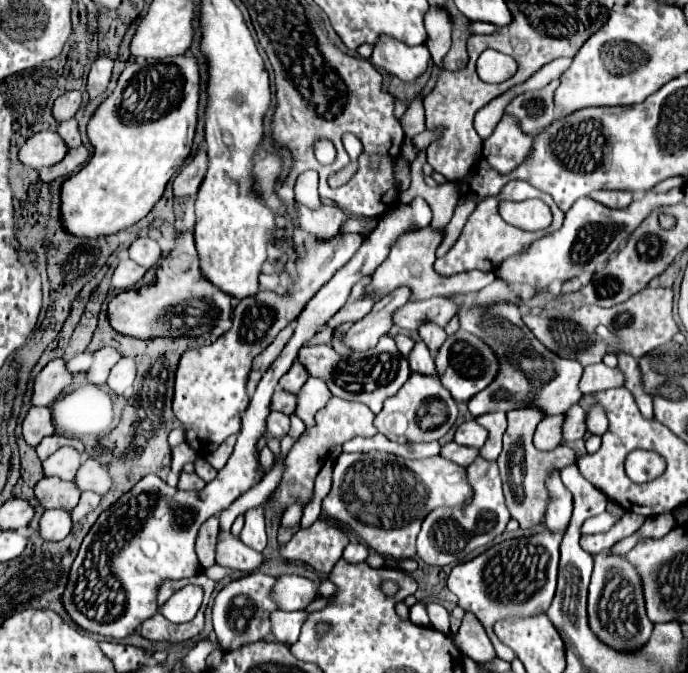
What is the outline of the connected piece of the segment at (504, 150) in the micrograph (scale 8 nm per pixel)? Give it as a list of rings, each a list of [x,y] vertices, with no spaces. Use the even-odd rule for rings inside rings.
[[[503,117],[493,135],[483,143],[483,157],[491,169],[507,175],[527,161],[531,147],[531,137],[527,137],[515,121],[507,121],[507,117]]]

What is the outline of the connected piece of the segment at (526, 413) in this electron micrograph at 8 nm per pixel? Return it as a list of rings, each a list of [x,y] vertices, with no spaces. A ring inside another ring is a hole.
[[[519,407],[507,413],[509,427],[503,435],[503,451],[497,459],[501,479],[503,479],[503,491],[505,491],[505,501],[507,509],[513,519],[519,521],[521,529],[531,529],[537,527],[545,519],[545,511],[549,505],[549,489],[547,489],[547,479],[555,473],[561,471],[567,465],[573,465],[577,461],[575,451],[565,447],[565,455],[553,455],[551,453],[541,453],[533,447],[533,433],[535,427],[543,421],[545,413],[539,407]]]

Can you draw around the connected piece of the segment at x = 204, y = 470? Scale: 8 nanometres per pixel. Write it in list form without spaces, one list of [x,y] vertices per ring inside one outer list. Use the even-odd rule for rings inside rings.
[[[199,457],[197,461],[195,461],[195,473],[203,479],[203,481],[211,481],[211,479],[215,479],[215,469],[203,459],[203,457]]]

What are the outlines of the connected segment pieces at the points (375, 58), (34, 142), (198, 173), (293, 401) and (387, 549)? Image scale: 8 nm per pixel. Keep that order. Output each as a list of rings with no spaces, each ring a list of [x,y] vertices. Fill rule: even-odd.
[[[383,37],[383,41],[375,45],[369,61],[401,81],[415,81],[427,71],[431,53],[425,44],[408,46],[399,41],[387,41],[387,37]]]
[[[35,133],[31,139],[25,141],[25,145],[19,149],[19,161],[27,167],[41,169],[41,167],[51,167],[59,163],[67,155],[69,147],[67,143],[59,137],[59,133]]]
[[[201,145],[199,153],[187,165],[183,165],[181,173],[175,177],[173,181],[175,197],[193,197],[199,185],[203,183],[205,173],[207,173],[207,153],[205,147]]]
[[[277,387],[275,393],[273,393],[273,399],[271,399],[271,409],[291,415],[295,411],[295,407],[297,407],[297,395],[293,395],[293,393]]]
[[[383,451],[369,453],[341,453],[335,461],[333,469],[333,487],[329,495],[323,499],[323,509],[337,521],[349,525],[365,543],[377,553],[393,559],[409,559],[417,555],[415,539],[421,529],[423,519],[437,507],[465,507],[473,499],[471,485],[467,481],[465,467],[445,459],[431,457],[421,461],[409,461]]]

